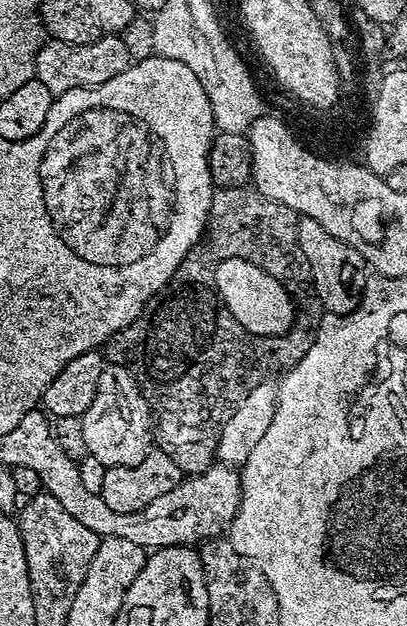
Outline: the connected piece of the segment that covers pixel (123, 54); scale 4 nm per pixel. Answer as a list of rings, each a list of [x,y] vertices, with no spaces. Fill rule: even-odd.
[[[101,34],[94,42],[86,42],[86,46],[49,39],[41,44],[36,55],[35,79],[40,80],[53,97],[57,97],[75,88],[93,88],[102,82],[110,82],[110,78],[118,78],[118,74],[133,62],[120,34]]]

